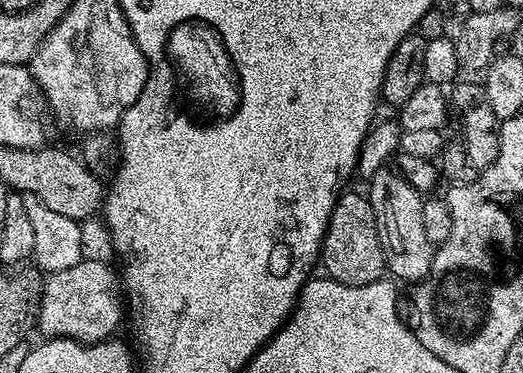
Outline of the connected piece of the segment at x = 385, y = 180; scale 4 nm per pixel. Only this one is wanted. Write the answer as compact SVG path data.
M389 166L380 168L367 181L367 188L371 210L375 210L375 222L381 235L388 275L398 281L416 282L425 279L431 270L435 246L427 238L423 227L425 200L422 193L417 192L415 186L407 182L407 178L403 178L400 172Z

